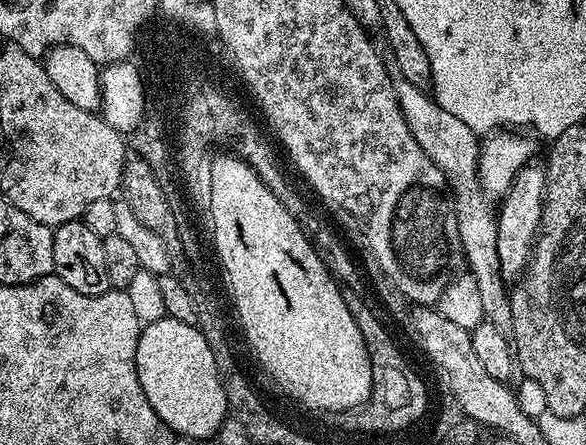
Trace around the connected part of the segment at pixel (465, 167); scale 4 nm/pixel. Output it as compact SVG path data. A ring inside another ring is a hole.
M399 75L393 78L393 85L407 127L414 133L423 152L438 165L448 181L448 188L455 201L461 252L468 261L468 273L478 287L484 314L491 317L490 321L496 327L507 328L511 324L511 316L507 313L510 293L498 260L496 205L482 189L479 136L454 114L442 109L423 88L410 84L410 81Z

